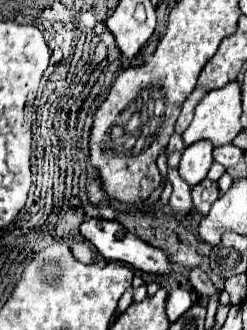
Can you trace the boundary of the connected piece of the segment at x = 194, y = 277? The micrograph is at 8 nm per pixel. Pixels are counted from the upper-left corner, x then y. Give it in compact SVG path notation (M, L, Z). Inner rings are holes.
M195 267L195 269L189 271L189 283L201 295L215 295L217 293L217 287L211 283L211 279L207 277L207 273L203 269L199 269L199 267Z

